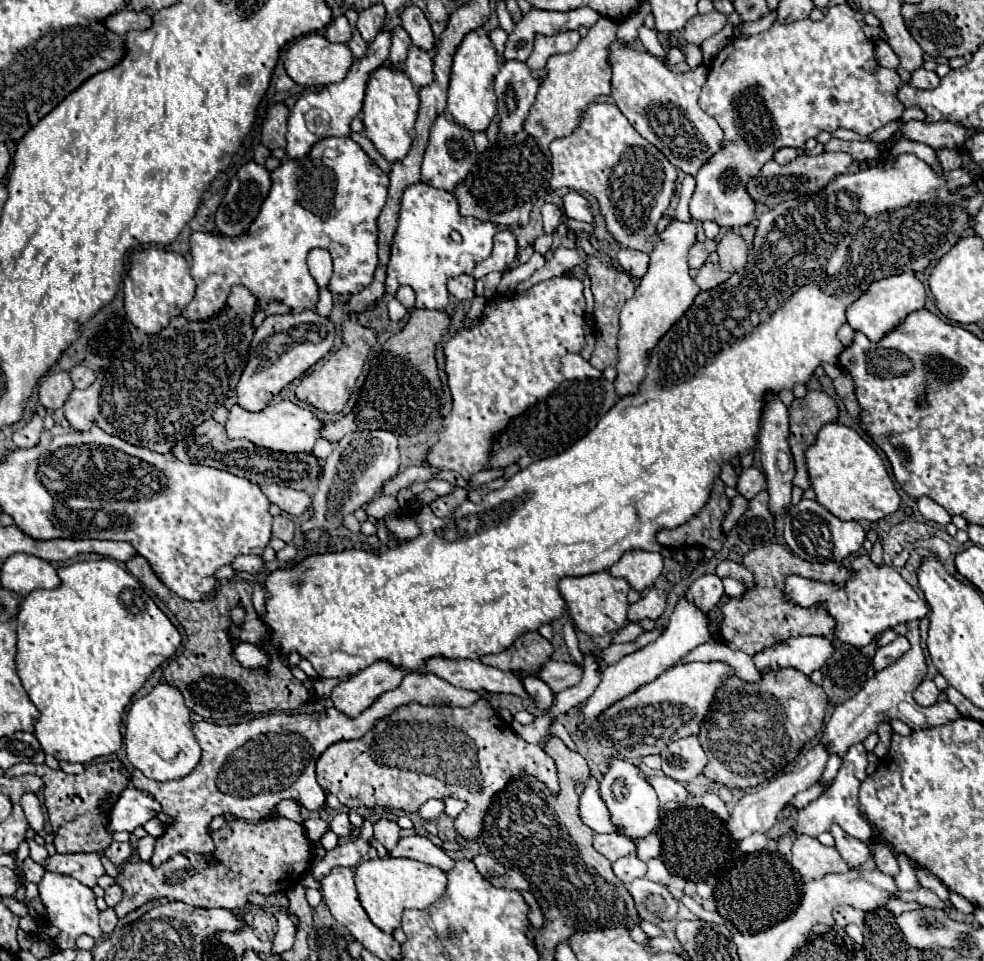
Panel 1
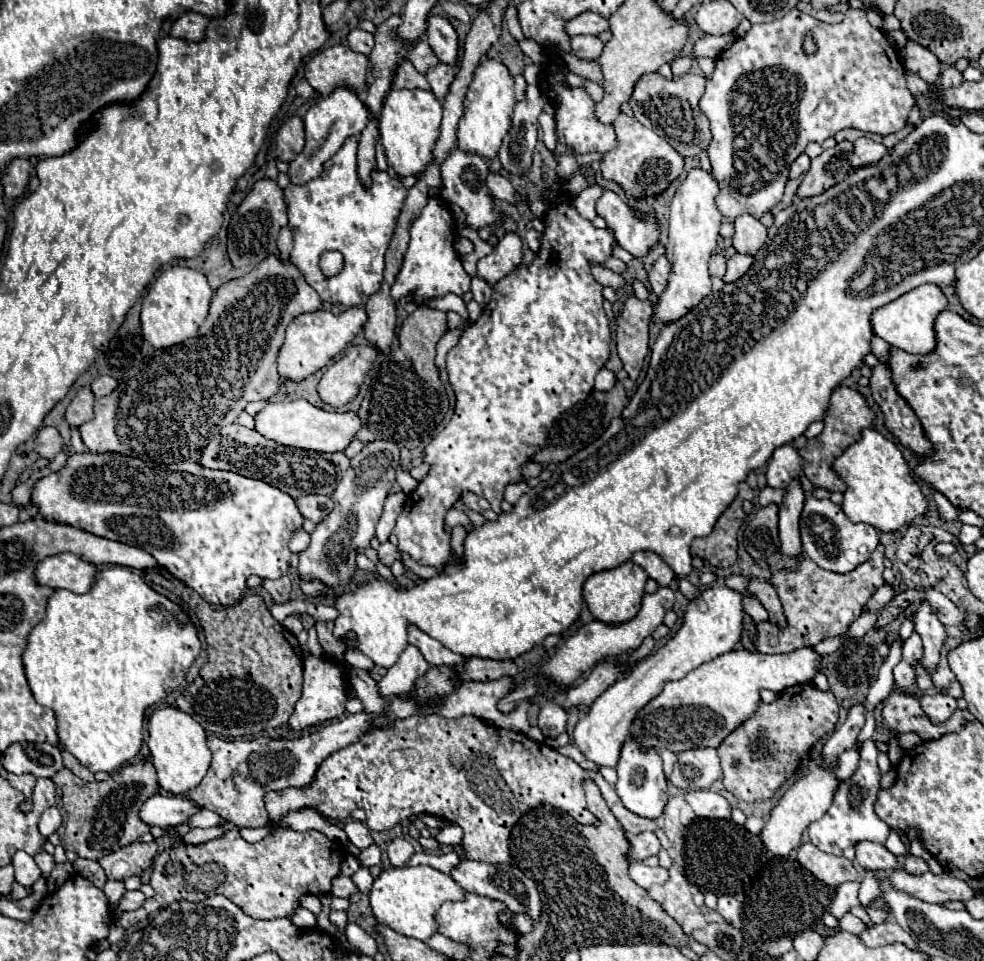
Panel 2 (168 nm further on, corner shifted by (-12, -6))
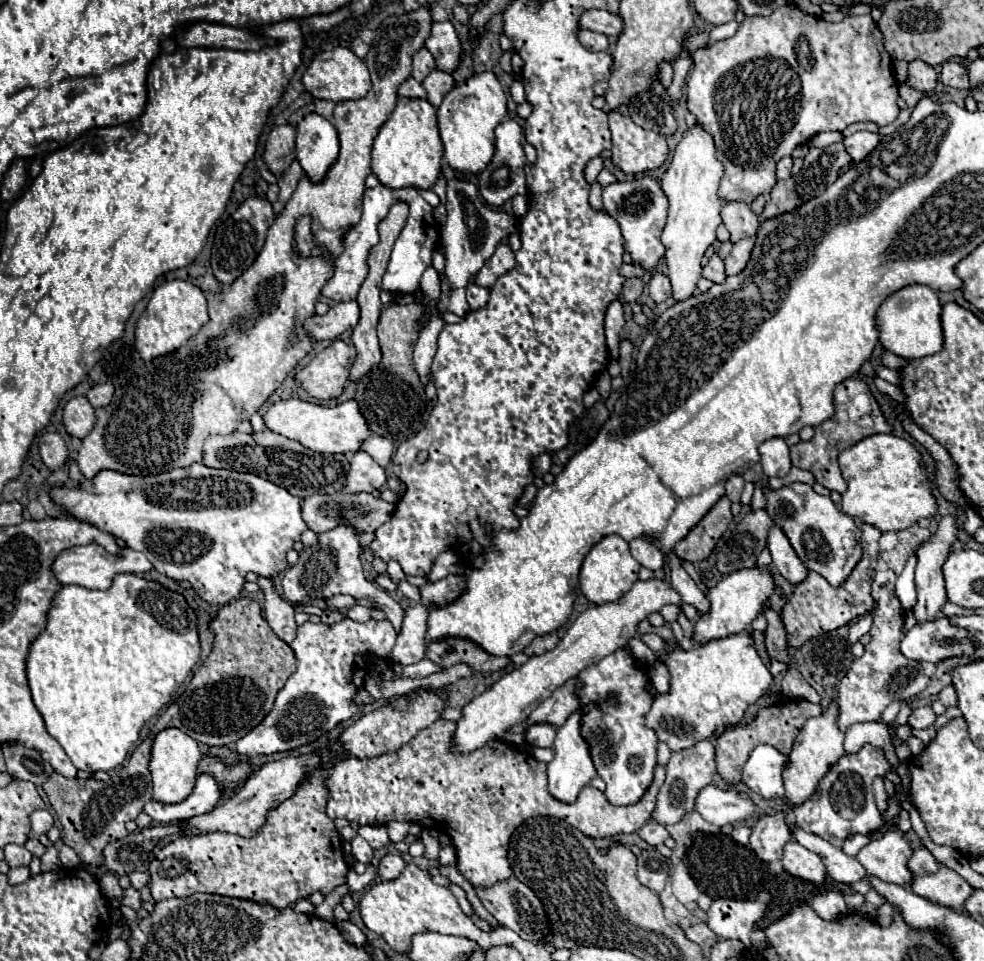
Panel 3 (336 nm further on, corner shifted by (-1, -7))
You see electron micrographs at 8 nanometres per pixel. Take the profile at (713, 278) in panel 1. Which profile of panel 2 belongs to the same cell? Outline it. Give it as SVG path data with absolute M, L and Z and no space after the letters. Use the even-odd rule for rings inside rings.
M739 253L733 255L731 259L727 259L727 271L723 275L723 281L725 283L737 281L743 273L747 273L751 263L753 263L753 257L749 257L749 255L739 255Z

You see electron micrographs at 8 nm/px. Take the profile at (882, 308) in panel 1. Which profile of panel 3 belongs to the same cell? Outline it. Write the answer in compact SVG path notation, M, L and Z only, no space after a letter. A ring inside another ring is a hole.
M912 284L892 294L878 310L880 344L902 358L924 358L942 350L942 322L940 322L940 300L938 294L922 284Z

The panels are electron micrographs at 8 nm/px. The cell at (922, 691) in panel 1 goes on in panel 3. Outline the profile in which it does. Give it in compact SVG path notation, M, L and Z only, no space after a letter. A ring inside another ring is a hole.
M918 706L918 708L914 708L914 712L910 714L908 724L910 724L912 728L920 730L920 728L928 728L928 726L932 726L934 720L936 720L936 714L932 712L930 706Z

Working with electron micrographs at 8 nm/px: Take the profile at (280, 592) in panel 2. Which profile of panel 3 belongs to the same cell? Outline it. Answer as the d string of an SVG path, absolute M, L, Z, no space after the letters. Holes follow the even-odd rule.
M258 578L258 586L264 590L266 594L266 608L264 608L264 618L270 624L270 628L274 630L274 634L278 638L282 638L284 642L292 642L296 636L296 622L294 622L294 608L280 598L280 594L276 592L274 584L270 578Z

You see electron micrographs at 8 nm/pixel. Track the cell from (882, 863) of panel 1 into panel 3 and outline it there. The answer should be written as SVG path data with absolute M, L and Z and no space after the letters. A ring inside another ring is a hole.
M918 848L914 850L908 866L914 874L930 874L930 872L938 872L940 862L926 848Z

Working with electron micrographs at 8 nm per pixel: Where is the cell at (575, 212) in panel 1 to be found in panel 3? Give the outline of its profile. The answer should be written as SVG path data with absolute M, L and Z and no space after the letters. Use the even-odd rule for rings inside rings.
M650 174L636 176L634 180L614 182L604 188L604 210L620 224L622 236L626 240L626 252L632 254L634 262L644 268L658 268L666 256L666 246L660 242L662 228L668 218L668 200L662 192L660 180L652 178Z

